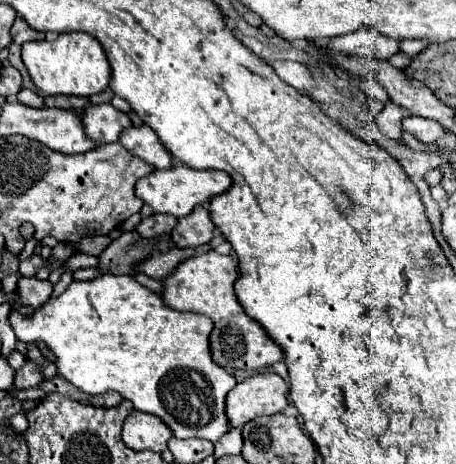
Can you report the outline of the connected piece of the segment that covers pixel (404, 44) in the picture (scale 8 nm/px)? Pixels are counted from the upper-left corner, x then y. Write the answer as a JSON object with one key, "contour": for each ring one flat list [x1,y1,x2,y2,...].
{"contour":[[405,39,405,41,399,41,399,51,413,57,415,53,421,53,423,47,427,45,427,41,415,41,415,39]]}

